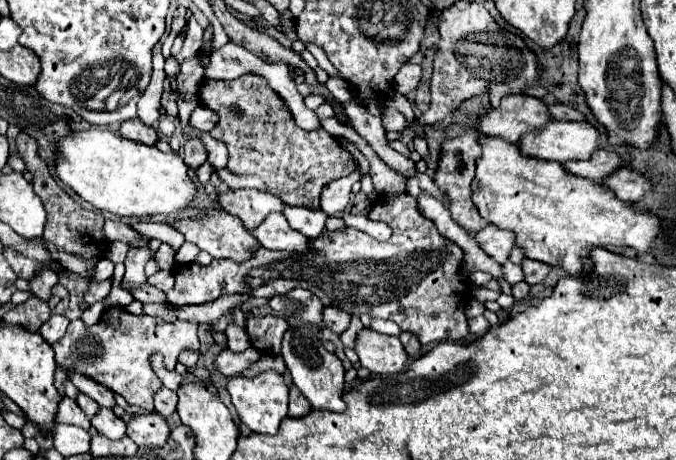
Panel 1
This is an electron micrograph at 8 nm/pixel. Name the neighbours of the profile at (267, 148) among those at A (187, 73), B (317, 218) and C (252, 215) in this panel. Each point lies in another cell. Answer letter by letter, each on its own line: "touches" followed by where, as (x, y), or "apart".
A: touches (199, 86)
B: touches (304, 207)
C: touches (277, 196)

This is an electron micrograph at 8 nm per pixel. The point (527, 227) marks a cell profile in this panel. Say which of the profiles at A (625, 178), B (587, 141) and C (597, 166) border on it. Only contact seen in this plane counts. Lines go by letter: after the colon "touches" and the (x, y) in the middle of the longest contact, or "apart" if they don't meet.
A: touches (615, 195)
B: touches (538, 157)
C: touches (581, 175)

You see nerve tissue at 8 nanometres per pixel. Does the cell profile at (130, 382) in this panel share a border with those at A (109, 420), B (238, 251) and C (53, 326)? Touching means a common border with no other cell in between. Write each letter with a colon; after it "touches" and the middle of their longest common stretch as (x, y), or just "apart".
A: apart
B: apart
C: touches (63, 335)

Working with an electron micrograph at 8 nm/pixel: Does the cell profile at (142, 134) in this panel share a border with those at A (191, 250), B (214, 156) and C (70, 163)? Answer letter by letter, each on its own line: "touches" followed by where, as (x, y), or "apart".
A: apart
B: apart
C: touches (134, 140)

